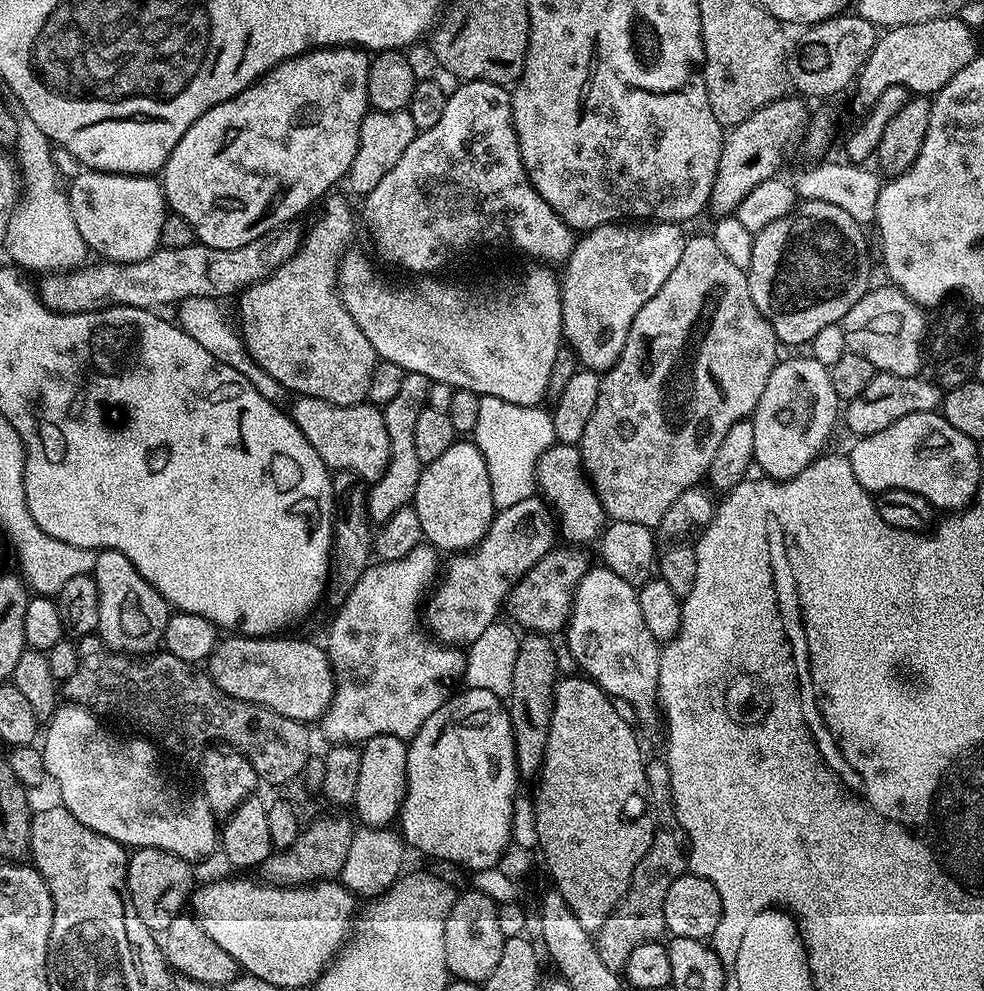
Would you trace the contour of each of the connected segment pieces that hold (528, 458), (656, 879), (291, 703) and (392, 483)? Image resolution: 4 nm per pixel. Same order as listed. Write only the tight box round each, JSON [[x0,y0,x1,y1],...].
[[474,396,557,510],[595,759,688,970],[206,634,336,725],[367,372,430,525]]

